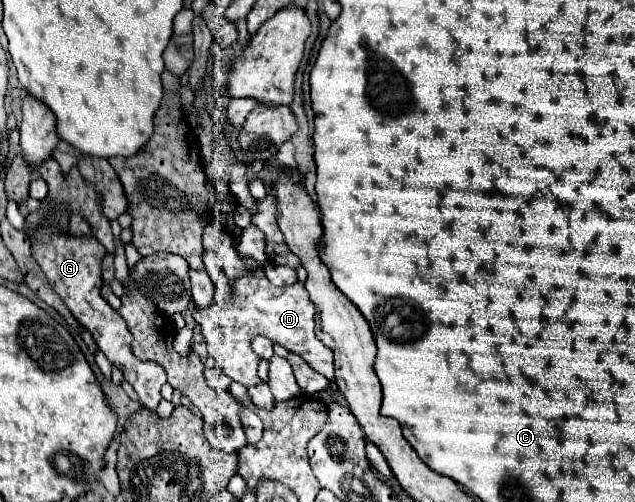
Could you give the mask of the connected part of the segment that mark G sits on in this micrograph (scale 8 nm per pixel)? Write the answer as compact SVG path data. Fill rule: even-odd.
M43 226L35 232L31 238L33 244L33 258L39 262L41 270L45 272L47 280L51 282L53 290L61 296L65 306L71 310L71 314L77 318L79 324L83 324L95 338L97 346L105 352L105 356L111 360L111 364L119 366L123 370L125 380L135 388L139 394L139 402L143 408L155 412L155 408L162 400L161 388L167 382L165 370L157 362L143 362L139 360L131 350L131 332L125 324L125 320L119 316L117 310L113 310L103 298L101 298L101 258L105 254L105 248L95 238L77 238L69 234L55 234L53 226Z

